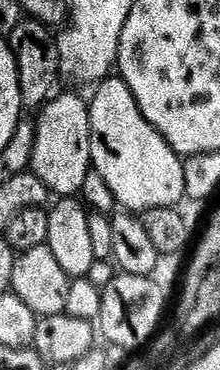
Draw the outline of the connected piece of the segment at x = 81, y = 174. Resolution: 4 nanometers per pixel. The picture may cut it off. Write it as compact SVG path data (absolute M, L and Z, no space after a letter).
M56 94L47 100L34 120L35 144L30 170L55 197L75 197L85 184L91 166L91 108L79 95Z

